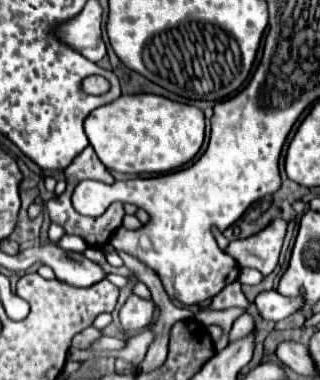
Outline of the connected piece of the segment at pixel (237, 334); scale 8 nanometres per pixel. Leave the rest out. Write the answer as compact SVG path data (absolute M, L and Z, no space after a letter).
M241 314L235 322L233 322L233 328L229 332L229 342L235 342L235 340L241 340L245 336L249 336L249 332L253 330L253 318L249 314Z

